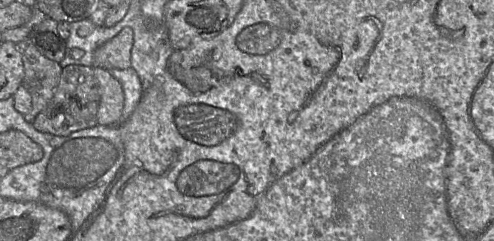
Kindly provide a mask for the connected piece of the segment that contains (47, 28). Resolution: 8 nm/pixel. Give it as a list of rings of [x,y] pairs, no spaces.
[[[45,17],[30,33],[30,39],[39,52],[50,60],[61,62],[65,56],[66,40],[58,33],[58,22]]]

